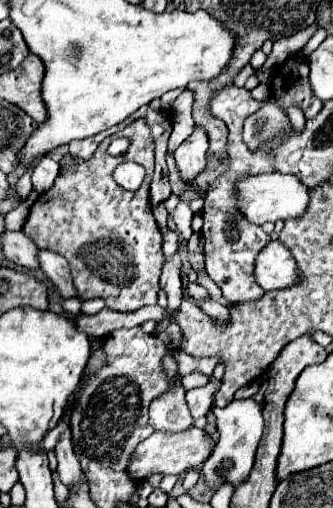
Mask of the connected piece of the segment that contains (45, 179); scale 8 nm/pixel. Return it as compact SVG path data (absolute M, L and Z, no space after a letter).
M45 156L37 164L37 168L33 170L33 190L39 192L39 194L45 192L45 190L49 190L53 186L53 182L55 182L57 174L59 174L59 164L53 158Z

